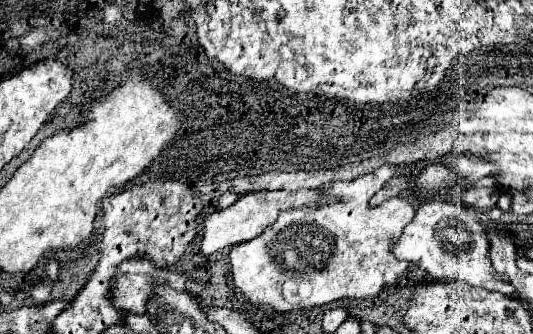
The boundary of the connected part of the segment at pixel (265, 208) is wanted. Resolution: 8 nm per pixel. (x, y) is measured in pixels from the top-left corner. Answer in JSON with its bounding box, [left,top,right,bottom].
[199,190,319,256]

